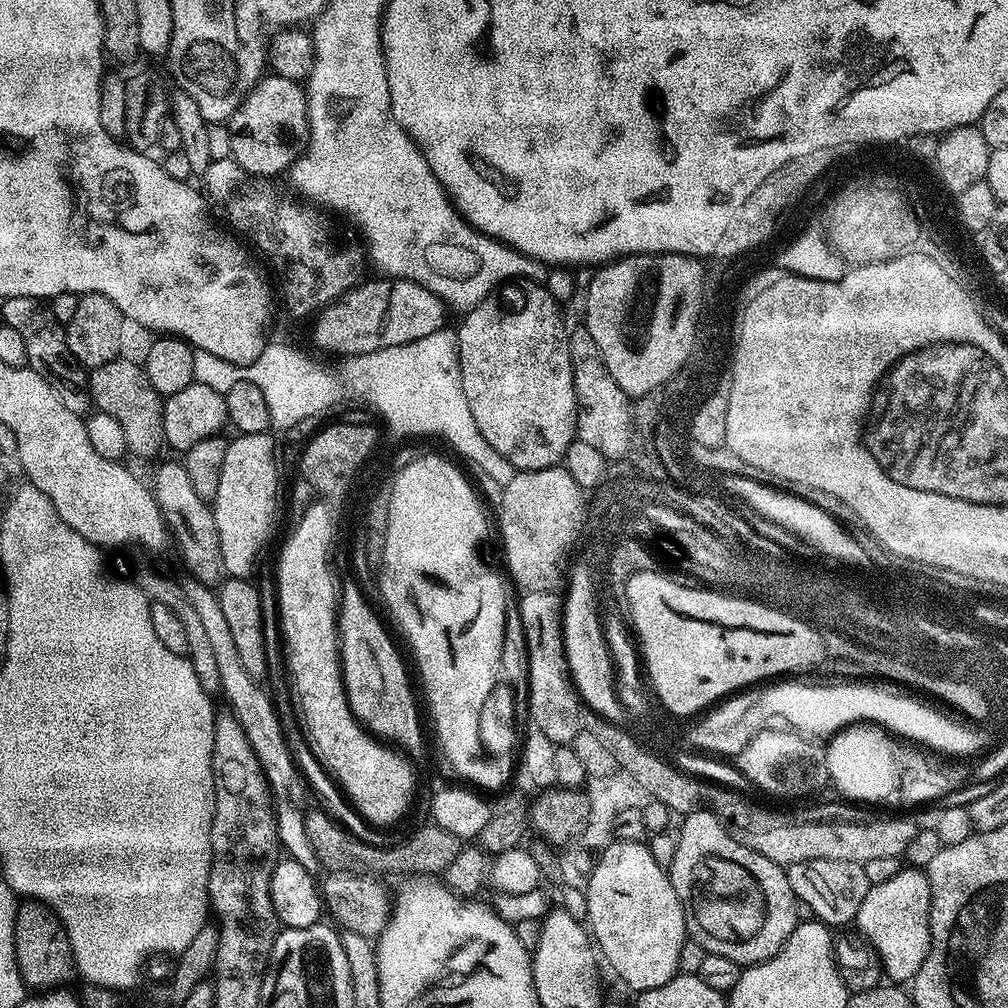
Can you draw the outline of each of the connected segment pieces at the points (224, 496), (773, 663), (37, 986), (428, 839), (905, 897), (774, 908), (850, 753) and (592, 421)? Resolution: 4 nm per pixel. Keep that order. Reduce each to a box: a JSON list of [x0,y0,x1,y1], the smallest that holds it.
[[212,432,276,578],[627,570,823,717],[14,899,77,990],[304,810,462,876],[854,867,932,982],[667,810,798,966],[823,722,969,804],[568,326,633,461]]

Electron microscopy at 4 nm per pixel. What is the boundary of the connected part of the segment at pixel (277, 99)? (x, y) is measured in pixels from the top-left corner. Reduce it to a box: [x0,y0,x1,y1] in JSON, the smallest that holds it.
[226,74,308,176]

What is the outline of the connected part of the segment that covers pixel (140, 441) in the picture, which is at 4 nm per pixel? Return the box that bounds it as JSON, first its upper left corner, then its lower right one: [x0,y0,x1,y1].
[88,356,165,458]

